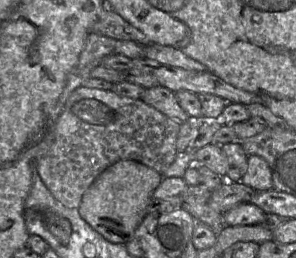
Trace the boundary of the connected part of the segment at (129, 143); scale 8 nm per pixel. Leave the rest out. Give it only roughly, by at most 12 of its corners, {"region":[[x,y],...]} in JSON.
{"region":[[80,86],[36,162],[78,209],[107,167],[163,173],[181,122],[112,90]]}

